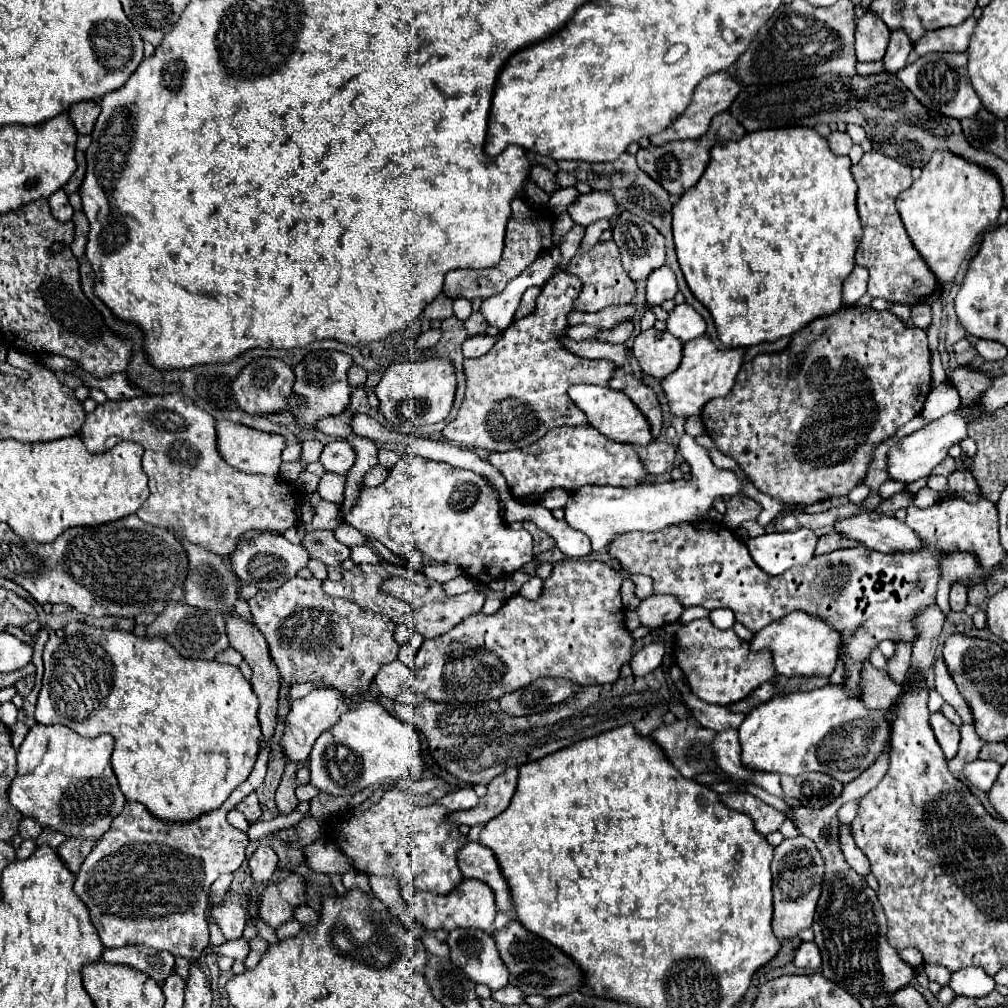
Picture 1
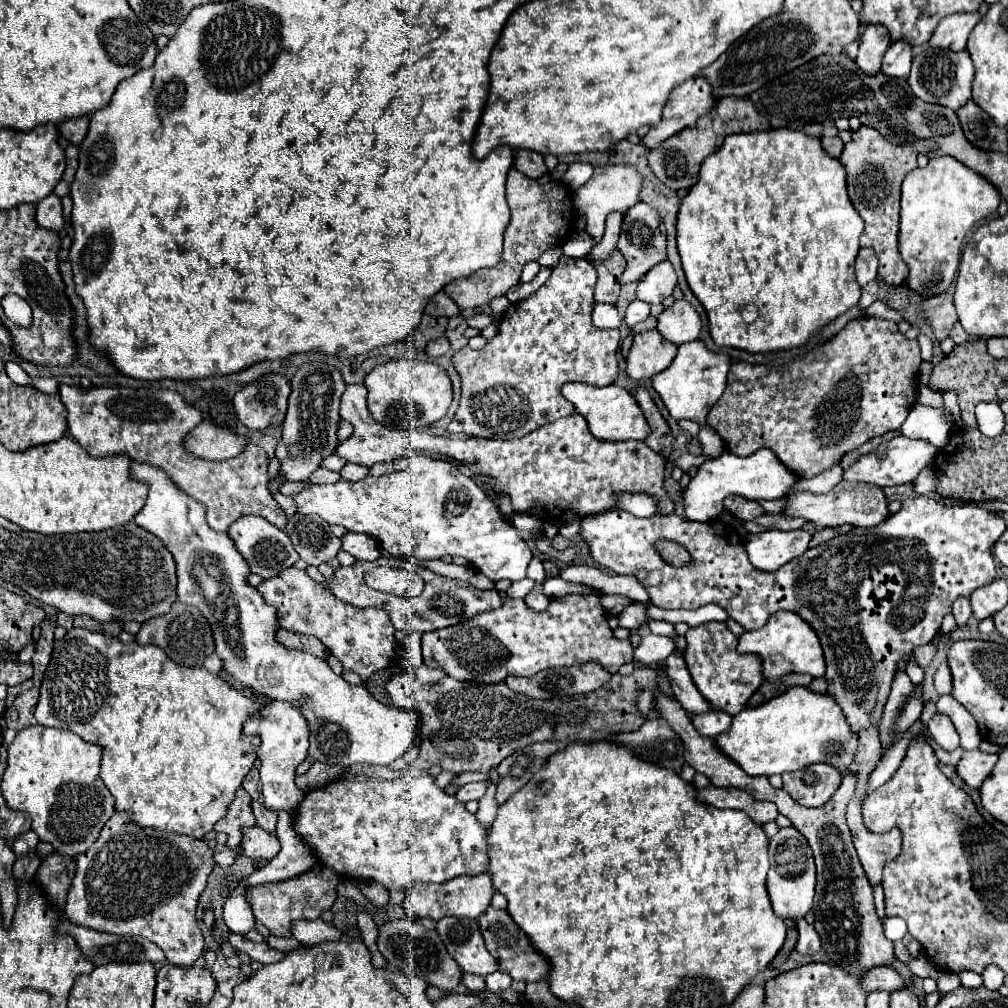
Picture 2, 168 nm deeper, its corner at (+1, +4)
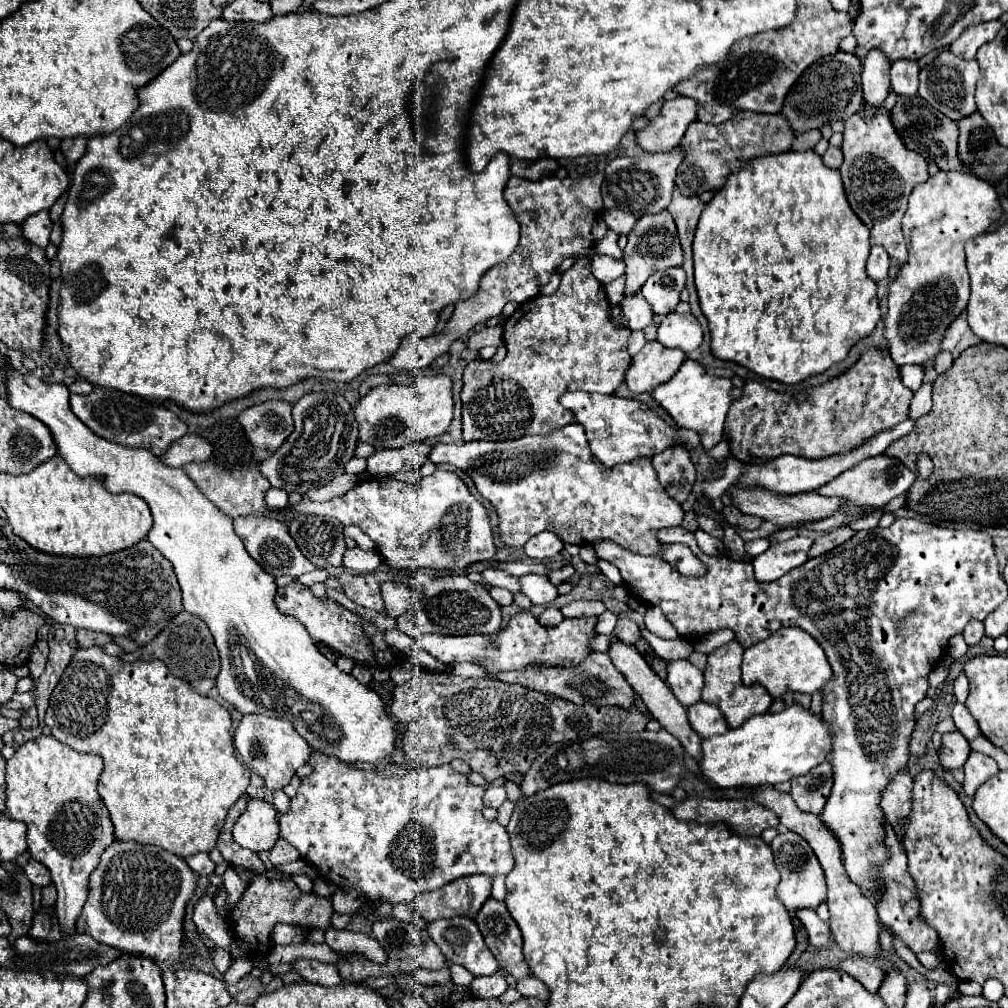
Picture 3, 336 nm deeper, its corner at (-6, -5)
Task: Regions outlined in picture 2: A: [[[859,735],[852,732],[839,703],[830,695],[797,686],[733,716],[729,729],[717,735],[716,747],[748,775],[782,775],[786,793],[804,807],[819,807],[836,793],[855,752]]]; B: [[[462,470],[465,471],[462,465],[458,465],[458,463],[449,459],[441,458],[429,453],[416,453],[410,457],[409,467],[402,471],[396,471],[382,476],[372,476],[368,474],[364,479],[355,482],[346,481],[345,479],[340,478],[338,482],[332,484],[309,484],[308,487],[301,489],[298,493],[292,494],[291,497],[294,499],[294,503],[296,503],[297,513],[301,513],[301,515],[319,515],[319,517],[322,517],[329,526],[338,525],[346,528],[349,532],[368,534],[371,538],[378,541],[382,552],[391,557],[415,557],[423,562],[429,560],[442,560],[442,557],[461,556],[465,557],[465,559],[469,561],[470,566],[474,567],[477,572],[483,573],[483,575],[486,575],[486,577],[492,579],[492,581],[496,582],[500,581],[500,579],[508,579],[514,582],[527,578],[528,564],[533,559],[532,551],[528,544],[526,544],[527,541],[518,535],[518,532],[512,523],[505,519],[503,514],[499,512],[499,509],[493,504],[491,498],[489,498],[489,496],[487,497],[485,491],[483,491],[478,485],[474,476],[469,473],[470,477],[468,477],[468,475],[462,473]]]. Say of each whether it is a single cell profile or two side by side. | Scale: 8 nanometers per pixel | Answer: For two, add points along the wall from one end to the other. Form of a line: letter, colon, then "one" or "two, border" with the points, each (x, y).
A: two, border (842, 773), (831, 764), (815, 762), (796, 770), (787, 771), (782, 775)
B: one

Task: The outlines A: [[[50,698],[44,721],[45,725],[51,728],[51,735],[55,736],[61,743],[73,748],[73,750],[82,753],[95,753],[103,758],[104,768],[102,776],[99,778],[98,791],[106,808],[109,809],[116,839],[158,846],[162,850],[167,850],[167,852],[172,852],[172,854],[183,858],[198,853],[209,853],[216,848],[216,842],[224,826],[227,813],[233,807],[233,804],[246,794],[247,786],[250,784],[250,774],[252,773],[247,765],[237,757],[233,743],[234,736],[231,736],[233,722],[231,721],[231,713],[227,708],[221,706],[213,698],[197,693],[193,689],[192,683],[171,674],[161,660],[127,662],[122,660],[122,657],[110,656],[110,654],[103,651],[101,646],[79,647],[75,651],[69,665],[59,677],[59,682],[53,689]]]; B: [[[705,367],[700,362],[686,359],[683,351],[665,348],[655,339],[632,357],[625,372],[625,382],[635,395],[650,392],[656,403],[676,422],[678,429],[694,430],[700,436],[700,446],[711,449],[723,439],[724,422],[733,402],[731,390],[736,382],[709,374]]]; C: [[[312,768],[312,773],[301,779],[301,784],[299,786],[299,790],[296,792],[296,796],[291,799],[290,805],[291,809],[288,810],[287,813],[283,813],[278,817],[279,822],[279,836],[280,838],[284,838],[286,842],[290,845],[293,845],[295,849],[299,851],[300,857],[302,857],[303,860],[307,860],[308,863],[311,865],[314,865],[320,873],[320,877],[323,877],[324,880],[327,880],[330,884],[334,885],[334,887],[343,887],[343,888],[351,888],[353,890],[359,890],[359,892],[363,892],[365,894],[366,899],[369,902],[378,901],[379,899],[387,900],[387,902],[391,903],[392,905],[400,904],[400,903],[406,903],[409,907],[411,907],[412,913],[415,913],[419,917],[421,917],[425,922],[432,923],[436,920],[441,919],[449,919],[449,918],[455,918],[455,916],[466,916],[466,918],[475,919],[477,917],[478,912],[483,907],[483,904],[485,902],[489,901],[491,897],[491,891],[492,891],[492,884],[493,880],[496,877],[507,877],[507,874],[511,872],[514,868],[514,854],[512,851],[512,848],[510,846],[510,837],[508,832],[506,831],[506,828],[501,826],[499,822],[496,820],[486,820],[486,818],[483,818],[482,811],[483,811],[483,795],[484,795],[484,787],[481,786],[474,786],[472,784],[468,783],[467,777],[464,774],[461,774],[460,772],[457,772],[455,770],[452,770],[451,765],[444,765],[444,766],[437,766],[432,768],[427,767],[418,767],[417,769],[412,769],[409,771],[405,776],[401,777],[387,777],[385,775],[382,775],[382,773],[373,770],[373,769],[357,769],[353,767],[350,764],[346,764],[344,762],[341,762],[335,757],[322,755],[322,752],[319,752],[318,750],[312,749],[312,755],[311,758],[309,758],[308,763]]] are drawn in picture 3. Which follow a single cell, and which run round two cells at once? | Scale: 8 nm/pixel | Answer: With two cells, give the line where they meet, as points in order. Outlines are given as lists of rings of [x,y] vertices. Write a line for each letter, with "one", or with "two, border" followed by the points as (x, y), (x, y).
A: one
B: two, border (685, 358), (668, 380), (657, 385), (650, 392)
C: two, border (493, 879), (485, 874), (463, 875), (435, 890), (418, 895), (408, 904)

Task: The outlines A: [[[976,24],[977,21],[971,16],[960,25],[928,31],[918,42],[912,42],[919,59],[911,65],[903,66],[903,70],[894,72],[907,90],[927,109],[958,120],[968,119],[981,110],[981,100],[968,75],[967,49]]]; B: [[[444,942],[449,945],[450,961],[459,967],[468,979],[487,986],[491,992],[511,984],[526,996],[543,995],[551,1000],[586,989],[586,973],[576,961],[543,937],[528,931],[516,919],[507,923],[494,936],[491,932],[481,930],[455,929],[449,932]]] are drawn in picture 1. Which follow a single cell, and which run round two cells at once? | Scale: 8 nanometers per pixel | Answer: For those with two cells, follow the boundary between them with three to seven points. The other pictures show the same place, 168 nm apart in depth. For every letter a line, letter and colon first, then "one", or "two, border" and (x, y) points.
A: two, border (966, 52), (931, 51), (919, 57)
B: two, border (494, 936), (499, 954), (509, 972), (509, 984)

